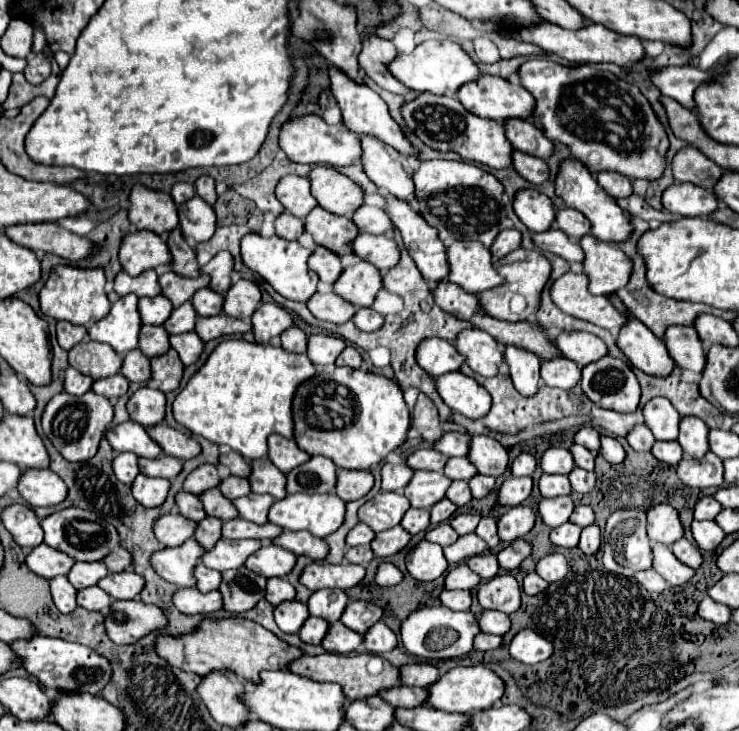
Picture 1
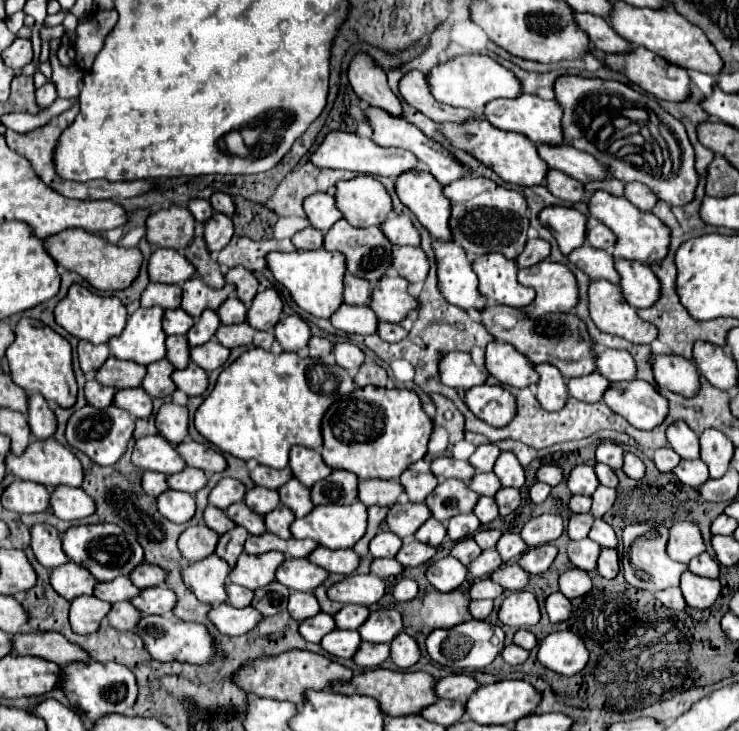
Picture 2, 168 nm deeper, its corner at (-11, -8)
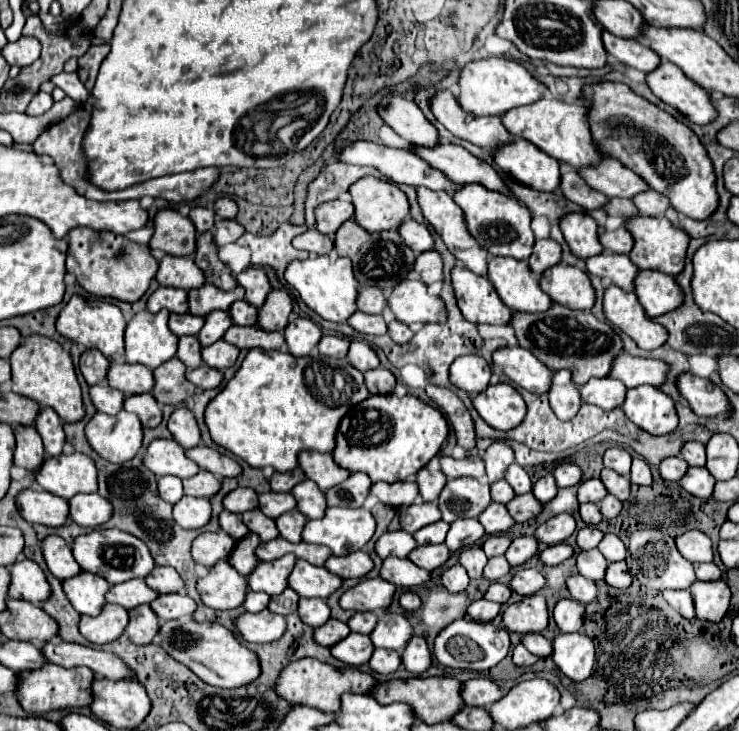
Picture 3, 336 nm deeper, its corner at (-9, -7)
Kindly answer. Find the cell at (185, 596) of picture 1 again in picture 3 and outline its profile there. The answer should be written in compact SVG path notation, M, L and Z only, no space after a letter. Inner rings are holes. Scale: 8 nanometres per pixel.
M258 611L258 613L242 613L234 619L234 625L242 639L252 643L270 643L282 637L286 629L286 621L282 615L272 611Z

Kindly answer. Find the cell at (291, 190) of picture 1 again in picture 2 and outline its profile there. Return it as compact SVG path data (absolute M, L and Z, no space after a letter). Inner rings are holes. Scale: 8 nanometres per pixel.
M318 192L318 194L308 196L304 200L304 210L306 210L310 224L318 228L320 232L328 232L334 222L344 218L338 206L334 206L334 196L328 192Z

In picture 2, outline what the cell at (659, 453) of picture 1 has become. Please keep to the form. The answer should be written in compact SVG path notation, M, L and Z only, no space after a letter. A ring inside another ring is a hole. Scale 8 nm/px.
M682 460L678 466L676 466L676 472L678 480L686 486L692 486L692 488L700 488L710 476L708 476L708 466L702 462L702 460Z

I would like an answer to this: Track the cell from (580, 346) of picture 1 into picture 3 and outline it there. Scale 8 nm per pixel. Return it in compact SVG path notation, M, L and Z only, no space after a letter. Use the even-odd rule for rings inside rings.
M622 351L618 359L612 363L610 377L620 379L628 389L638 385L654 385L660 387L664 383L668 365L656 359L644 359L644 357L632 357Z

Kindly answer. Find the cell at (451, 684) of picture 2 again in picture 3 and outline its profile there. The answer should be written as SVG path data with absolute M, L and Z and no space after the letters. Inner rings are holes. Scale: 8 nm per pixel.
M476 677L476 679L468 679L462 683L460 695L466 705L476 705L476 707L488 709L494 701L498 701L502 697L502 691L492 679Z

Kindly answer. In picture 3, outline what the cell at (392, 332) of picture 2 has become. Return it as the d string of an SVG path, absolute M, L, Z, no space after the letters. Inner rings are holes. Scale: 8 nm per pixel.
M392 321L392 323L388 323L388 335L394 343L406 343L412 339L414 333L408 329L408 325L404 325L400 321Z

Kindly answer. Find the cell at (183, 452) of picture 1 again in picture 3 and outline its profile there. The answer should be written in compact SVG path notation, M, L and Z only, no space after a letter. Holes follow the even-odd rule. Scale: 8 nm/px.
M198 445L194 449L186 449L186 457L192 459L194 463L198 463L200 469L206 469L218 477L236 477L240 475L240 465L224 455L224 453L218 453L216 449L210 449L206 445Z

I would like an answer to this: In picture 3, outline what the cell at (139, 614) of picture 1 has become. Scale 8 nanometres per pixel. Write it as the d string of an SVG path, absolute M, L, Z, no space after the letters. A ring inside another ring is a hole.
M194 619L164 621L158 631L158 643L172 659L184 663L202 681L214 687L234 689L254 681L260 675L258 657L240 645L232 631L218 623L196 623Z

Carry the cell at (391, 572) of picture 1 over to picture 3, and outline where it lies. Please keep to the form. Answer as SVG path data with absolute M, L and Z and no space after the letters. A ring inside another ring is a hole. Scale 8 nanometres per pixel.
M406 591L400 595L400 605L406 609L406 611L414 611L420 607L420 597L414 593L414 591Z

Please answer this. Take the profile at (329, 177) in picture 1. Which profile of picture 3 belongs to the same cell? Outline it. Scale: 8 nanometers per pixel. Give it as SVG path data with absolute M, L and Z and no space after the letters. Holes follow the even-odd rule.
M362 177L350 185L356 223L374 233L384 229L398 229L400 221L408 217L406 195L390 181L376 177Z

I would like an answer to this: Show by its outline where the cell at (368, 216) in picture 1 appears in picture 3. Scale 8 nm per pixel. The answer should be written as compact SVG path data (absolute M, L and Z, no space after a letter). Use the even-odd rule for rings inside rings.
M414 219L402 221L400 227L398 227L398 233L400 233L400 237L404 239L404 243L406 243L416 255L418 255L420 251L432 249L432 245L434 245L428 227L422 225L422 223L418 223L418 221L414 221Z

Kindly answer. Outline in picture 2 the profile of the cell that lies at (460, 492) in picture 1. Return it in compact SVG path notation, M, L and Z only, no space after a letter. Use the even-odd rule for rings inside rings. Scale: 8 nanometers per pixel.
M482 496L482 498L478 500L478 504L476 504L476 508L474 508L474 514L478 516L478 520L480 520L482 524L490 524L494 518L500 516L496 500L494 500L494 498L488 498L488 496Z

